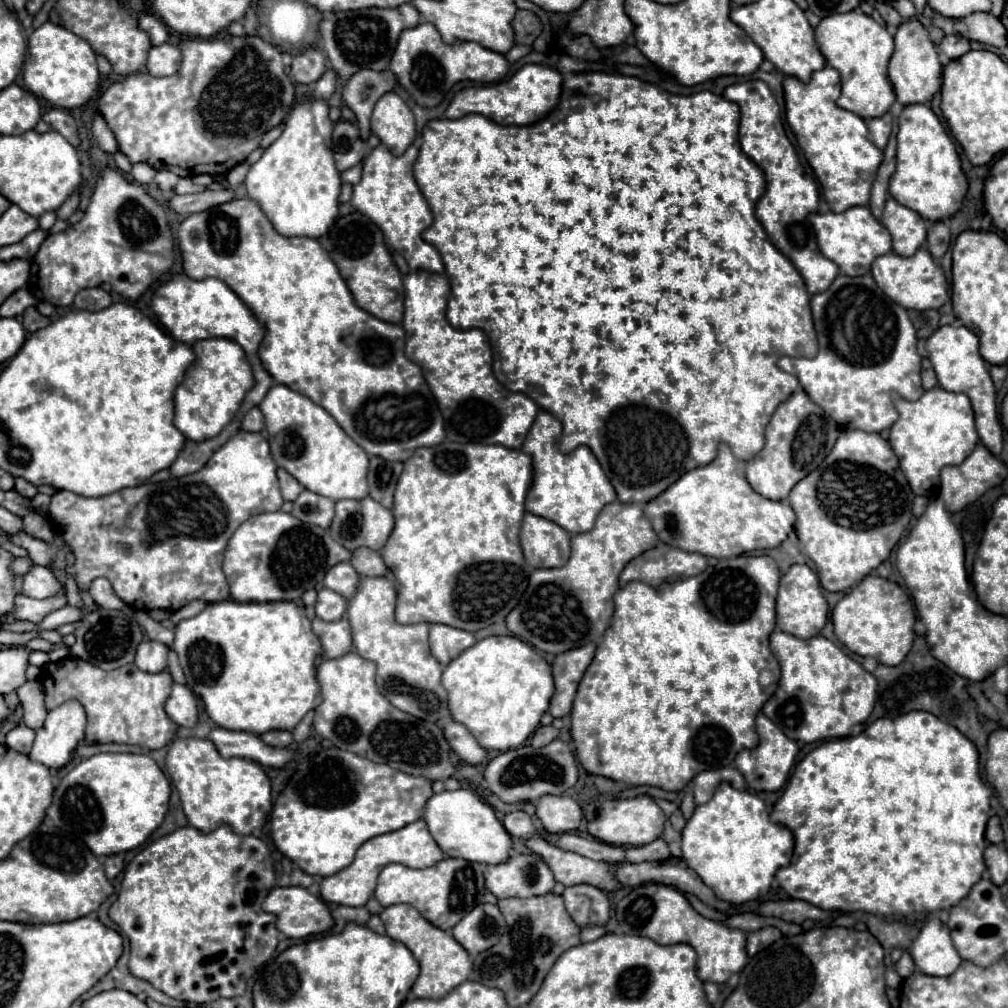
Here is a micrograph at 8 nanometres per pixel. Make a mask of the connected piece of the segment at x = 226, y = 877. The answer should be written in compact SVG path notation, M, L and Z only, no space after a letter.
M185 826L175 830L173 834L167 834L163 838L159 838L157 842L153 842L151 846L143 848L125 868L123 874L123 882L121 882L121 892L119 892L119 902L113 902L109 916L111 920L123 930L123 934L127 934L129 944L131 944L131 958L129 958L129 970L133 976L147 980L149 984L153 984L157 990L165 992L171 998L177 1000L185 1000L185 1002L195 1002L195 1004L209 1004L215 1002L217 998L237 998L245 994L247 988L247 980L255 974L255 970L259 966L263 966L275 952L277 944L279 944L279 930L275 926L277 916L275 914L267 914L263 912L261 904L267 898L267 894L271 892L271 888L275 886L275 870L273 870L273 858L271 852L267 848L267 844L255 836L239 836L235 832L231 832L231 828L221 826L215 832L209 834L201 834L199 830L195 830L193 826Z

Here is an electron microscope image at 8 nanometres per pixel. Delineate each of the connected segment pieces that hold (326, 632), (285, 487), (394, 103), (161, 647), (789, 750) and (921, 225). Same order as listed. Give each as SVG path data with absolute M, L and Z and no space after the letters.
M319 618L313 620L313 632L319 636L321 644L325 642L325 658L339 658L353 650L353 638L351 638L351 626L347 618L341 618L337 622L323 622Z
M283 468L277 470L277 476L279 476L279 486L281 486L283 500L291 500L293 502L303 492L303 486L289 472L285 472Z
M387 92L375 104L371 130L395 154L401 156L415 138L415 118L411 108L395 92Z
M143 640L143 644L139 644L137 648L135 664L143 672L163 672L167 668L167 654L169 654L169 648L165 644Z
M765 714L757 716L757 734L759 734L759 746L755 750L743 750L735 758L737 768L745 776L749 788L757 792L777 792L787 783L787 778L791 774L791 768L797 758L797 744L787 738Z
M889 198L885 204L881 224L889 230L893 238L893 252L899 256L913 256L925 244L925 226L929 222L893 198Z

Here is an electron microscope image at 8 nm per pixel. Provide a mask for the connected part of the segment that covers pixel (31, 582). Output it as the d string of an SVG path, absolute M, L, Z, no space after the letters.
M35 566L23 576L23 594L29 598L51 598L59 592L65 592L65 586L59 582L59 578L45 566Z

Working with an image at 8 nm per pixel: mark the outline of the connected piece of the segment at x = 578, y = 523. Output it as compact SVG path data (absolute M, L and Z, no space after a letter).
M541 410L521 448L525 454L529 454L533 458L533 484L527 494L525 510L559 524L569 534L589 532L593 528L599 512L607 504L613 504L617 500L617 496L615 496L615 490L611 488L611 482L607 480L601 464L595 460L595 456L589 448L579 446L571 454L561 454L559 440L561 440L559 420L555 420L555 416L551 416L549 412Z

